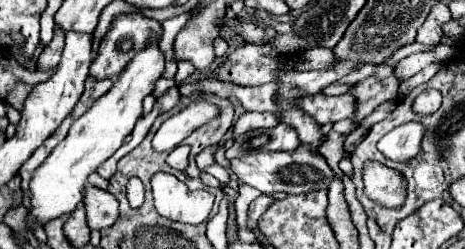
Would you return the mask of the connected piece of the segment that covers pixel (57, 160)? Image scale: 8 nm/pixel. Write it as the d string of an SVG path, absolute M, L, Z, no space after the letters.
M150 32L146 48L142 48L134 60L114 78L112 88L102 94L92 108L74 120L68 136L50 152L46 162L34 172L30 182L32 192L32 212L28 214L28 228L32 230L34 220L44 224L46 220L58 218L66 212L72 212L82 202L82 190L86 186L86 180L96 168L108 160L122 144L128 134L132 134L132 128L136 120L142 116L142 100L152 94L154 84L162 78L164 72L164 52L158 46L156 32Z

